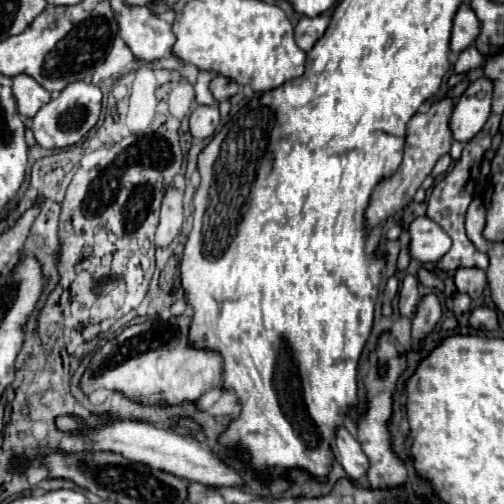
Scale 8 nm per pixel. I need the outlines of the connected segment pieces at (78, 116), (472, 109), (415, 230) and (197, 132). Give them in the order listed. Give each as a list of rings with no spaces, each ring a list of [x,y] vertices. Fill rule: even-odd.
[[[82,80],[68,84],[60,92],[58,98],[54,98],[46,106],[42,106],[38,110],[38,114],[32,118],[32,132],[34,132],[36,142],[48,150],[66,148],[66,146],[80,142],[88,134],[88,130],[98,122],[100,102],[102,102],[102,92],[98,86],[82,82]]]
[[[478,78],[472,82],[454,106],[450,116],[452,138],[458,142],[472,140],[490,116],[492,102],[492,82],[488,78]]]
[[[420,216],[410,222],[410,256],[422,264],[438,262],[452,246],[450,236],[428,216]]]
[[[196,106],[190,116],[190,132],[194,138],[210,138],[220,122],[218,106]]]

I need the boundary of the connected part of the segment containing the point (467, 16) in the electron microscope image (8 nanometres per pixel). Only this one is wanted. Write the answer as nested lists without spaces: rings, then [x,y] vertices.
[[[462,4],[460,10],[456,12],[456,18],[454,18],[452,40],[450,40],[452,54],[458,56],[464,48],[468,48],[476,40],[478,34],[480,34],[480,22],[478,22],[476,14],[472,12],[470,6]]]

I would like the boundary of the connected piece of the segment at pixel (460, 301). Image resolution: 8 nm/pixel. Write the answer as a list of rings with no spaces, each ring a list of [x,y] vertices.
[[[456,292],[452,298],[448,298],[446,304],[448,304],[448,308],[450,308],[456,316],[460,316],[460,314],[466,314],[466,312],[470,310],[470,296]]]

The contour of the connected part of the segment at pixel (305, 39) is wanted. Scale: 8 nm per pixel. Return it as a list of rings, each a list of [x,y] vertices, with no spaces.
[[[302,16],[300,22],[296,24],[294,28],[294,36],[296,36],[296,44],[304,50],[304,52],[310,52],[312,46],[316,44],[316,40],[324,34],[324,30],[328,28],[328,22],[330,18],[328,16],[314,16],[314,18],[308,18],[308,16]]]

